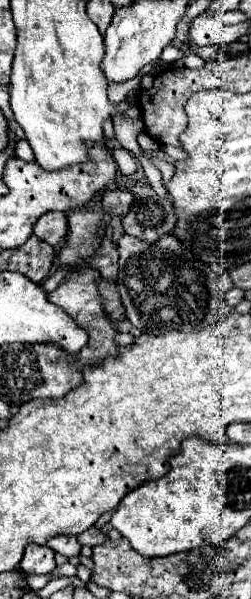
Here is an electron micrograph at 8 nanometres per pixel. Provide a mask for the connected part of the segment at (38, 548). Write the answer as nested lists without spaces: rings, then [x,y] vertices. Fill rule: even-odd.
[[[29,543],[25,547],[25,555],[19,563],[21,571],[27,575],[43,575],[43,573],[51,573],[57,565],[55,565],[55,551],[49,549],[47,545],[35,545]]]

